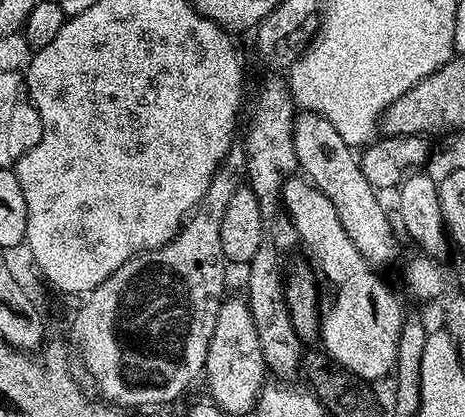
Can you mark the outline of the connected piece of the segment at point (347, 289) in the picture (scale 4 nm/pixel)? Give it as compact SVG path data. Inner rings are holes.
M300 175L288 177L282 188L282 205L296 229L299 244L302 247L304 244L309 259L320 268L321 275L332 284L332 298L328 301L328 310L325 308L319 318L318 341L323 352L336 361L341 370L353 378L359 378L362 382L375 383L374 381L382 380L387 373L389 376L396 368L396 344L406 322L404 305L400 302L399 295L362 257L350 235L346 235L346 227L342 227L338 211L334 211L334 203L330 203L330 199L326 199L326 195L322 195L322 191L318 191L315 185Z

